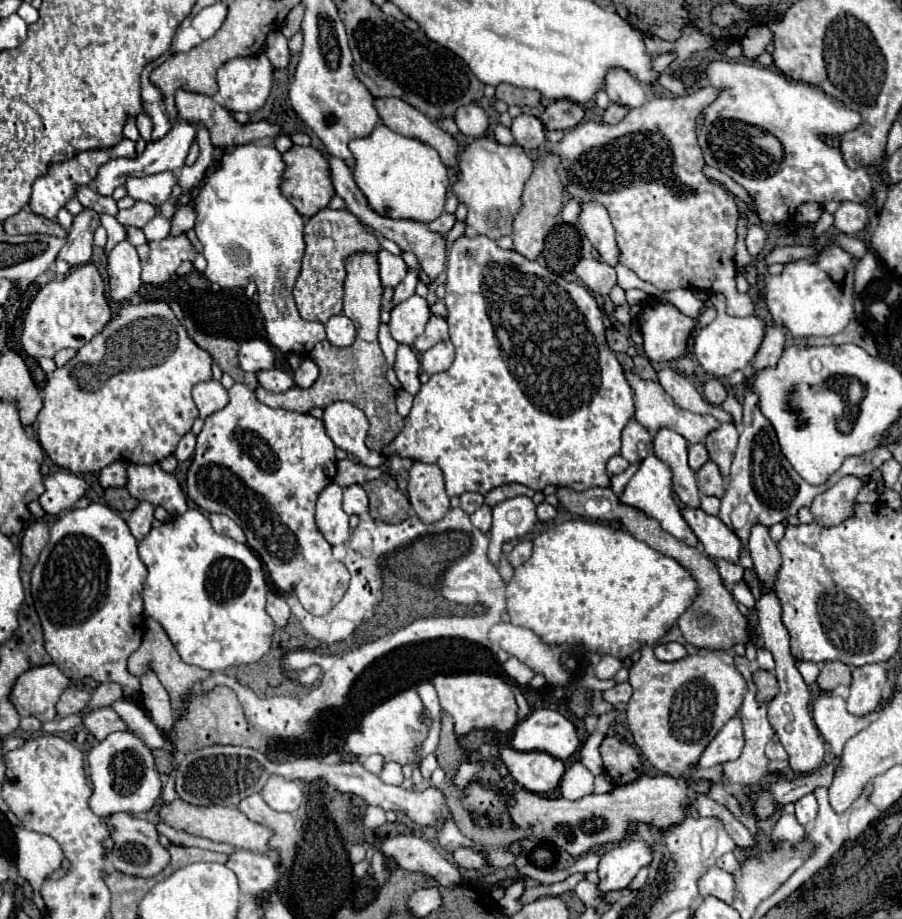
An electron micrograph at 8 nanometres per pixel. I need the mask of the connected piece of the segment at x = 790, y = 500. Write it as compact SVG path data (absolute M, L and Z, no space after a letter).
M746 389L742 407L744 407L744 419L742 419L740 443L736 449L736 457L734 457L732 471L728 477L728 489L722 497L718 517L732 529L732 523L730 523L732 511L738 505L746 503L750 507L748 521L742 529L734 529L734 533L738 533L738 537L742 537L742 541L748 541L750 529L754 525L772 527L776 523L784 523L790 515L796 515L800 507L810 507L814 497L820 495L826 487L806 485L806 481L802 481L802 477L798 477L798 473L792 469L792 465L782 455L776 433L774 433L770 421L766 421L766 417L762 417L762 413L758 409L758 397L754 397L754 393L750 393L750 389Z

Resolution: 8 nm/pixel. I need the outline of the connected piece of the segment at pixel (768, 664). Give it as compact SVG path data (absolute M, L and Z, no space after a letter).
M760 647L760 649L758 649L756 661L758 661L758 667L760 667L760 669L766 669L766 671L772 671L772 669L774 669L774 661L772 661L770 651L768 651L766 647Z

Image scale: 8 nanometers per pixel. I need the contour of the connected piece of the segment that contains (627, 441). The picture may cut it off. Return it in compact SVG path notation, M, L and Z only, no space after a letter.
M630 421L622 431L622 457L628 463L640 463L652 453L652 433L644 429L638 421Z

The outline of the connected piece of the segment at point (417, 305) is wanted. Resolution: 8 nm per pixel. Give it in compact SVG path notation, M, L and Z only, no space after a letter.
M440 274L435 282L432 282L429 286L428 295L426 299L420 297L420 295L412 295L410 299L406 299L404 303L396 305L392 311L390 311L390 331L392 331L392 337L402 343L402 345L412 345L414 339L418 335L424 333L424 327L426 327L426 321L430 317L431 305L433 305L438 297L436 295L436 286L444 284L446 281L446 275Z

